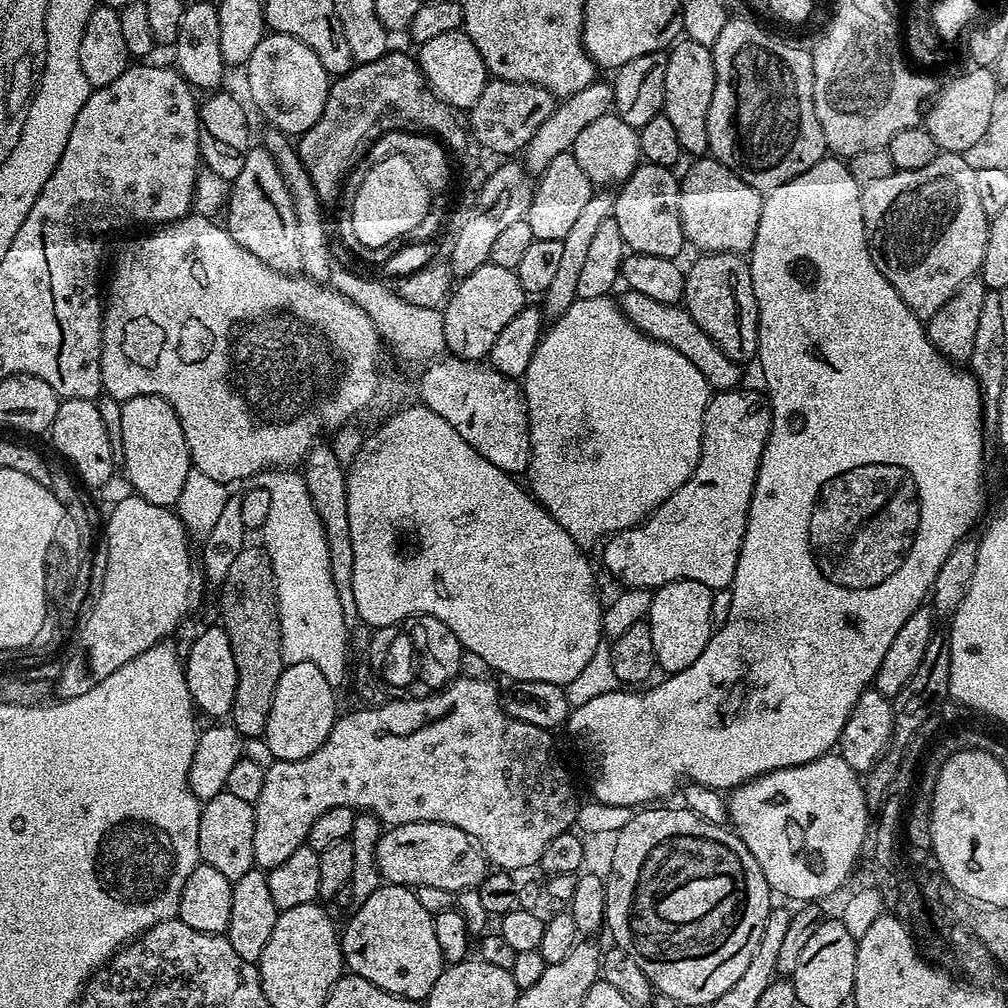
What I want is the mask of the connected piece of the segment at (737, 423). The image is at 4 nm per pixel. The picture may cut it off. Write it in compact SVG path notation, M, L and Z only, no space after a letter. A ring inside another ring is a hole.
M745 386L716 392L704 411L704 437L700 461L694 474L673 496L657 506L647 520L632 528L614 532L603 541L604 568L624 588L655 590L675 580L702 582L710 589L727 588L738 566L738 554L746 534L750 498L756 481L756 471L762 450L772 432L772 405L765 393L751 392Z

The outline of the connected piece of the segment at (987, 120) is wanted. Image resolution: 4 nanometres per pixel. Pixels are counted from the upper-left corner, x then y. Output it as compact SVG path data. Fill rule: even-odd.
M976 66L971 70L973 72L964 72L954 77L945 88L943 85L931 101L932 109L931 104L927 109L926 127L940 152L963 154L983 139L987 128L991 126L994 98L998 89L996 73L984 66Z

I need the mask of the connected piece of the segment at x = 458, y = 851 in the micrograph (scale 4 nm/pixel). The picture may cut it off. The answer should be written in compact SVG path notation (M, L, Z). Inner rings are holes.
M414 822L394 824L384 830L376 850L377 868L390 884L403 884L413 890L434 886L455 894L467 888L479 888L490 871L480 849L458 826L442 822Z

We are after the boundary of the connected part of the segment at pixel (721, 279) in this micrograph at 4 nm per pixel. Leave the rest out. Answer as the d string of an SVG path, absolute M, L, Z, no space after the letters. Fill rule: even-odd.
M710 252L697 255L692 265L687 265L684 274L683 307L687 308L690 318L714 338L714 342L726 354L726 358L737 362L753 359L758 346L758 302L754 298L754 286L750 282L750 266L743 255L735 252Z

